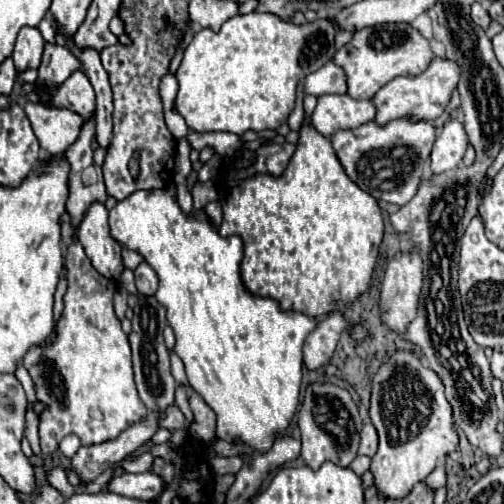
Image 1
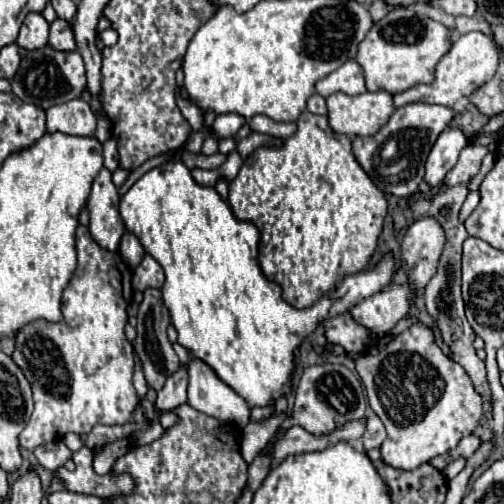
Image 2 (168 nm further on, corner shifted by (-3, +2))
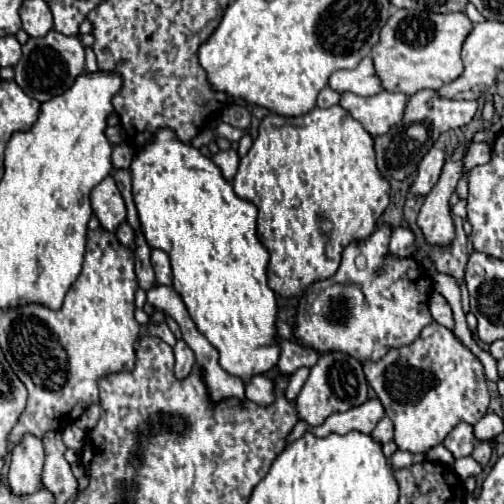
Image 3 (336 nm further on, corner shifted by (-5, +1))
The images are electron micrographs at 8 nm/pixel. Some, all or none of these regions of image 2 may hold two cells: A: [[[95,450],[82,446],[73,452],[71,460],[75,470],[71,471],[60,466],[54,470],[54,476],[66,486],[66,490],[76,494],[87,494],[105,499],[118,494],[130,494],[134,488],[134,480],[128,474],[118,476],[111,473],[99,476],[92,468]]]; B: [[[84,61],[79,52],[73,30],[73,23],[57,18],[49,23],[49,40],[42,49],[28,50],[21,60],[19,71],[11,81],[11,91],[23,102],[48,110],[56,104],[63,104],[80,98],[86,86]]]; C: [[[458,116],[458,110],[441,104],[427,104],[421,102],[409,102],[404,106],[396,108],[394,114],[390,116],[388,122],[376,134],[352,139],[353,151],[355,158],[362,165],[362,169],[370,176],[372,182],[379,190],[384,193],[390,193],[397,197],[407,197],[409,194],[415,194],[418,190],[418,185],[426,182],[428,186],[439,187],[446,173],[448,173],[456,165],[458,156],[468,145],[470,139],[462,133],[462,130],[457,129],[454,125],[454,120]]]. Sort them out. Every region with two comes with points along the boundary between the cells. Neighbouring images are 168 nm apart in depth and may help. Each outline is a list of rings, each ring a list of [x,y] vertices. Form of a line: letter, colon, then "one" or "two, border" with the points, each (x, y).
A: one
B: two, border (48, 43), (56, 49), (64, 51), (76, 50)
C: two, border (452, 125), (446, 127), (437, 136), (429, 149), (424, 164), (423, 179)

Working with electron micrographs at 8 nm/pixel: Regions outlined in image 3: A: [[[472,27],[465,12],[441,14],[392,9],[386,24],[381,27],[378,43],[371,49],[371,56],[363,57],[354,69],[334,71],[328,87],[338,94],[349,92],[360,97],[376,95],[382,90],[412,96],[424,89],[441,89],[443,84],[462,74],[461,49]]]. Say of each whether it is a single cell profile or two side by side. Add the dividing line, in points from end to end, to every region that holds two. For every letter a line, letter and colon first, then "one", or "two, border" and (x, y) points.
A: two, border (371, 56), (374, 72), (379, 78), (379, 83), (383, 89)

